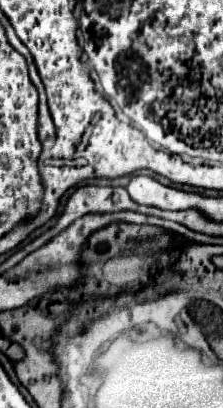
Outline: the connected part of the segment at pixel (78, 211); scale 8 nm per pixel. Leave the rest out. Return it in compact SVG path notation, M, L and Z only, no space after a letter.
M81 185L69 197L63 215L57 219L51 237L59 235L65 227L87 213L117 213L117 211L137 211L149 215L149 211L139 211L139 205L131 201L129 193L123 187L95 187L95 185Z

